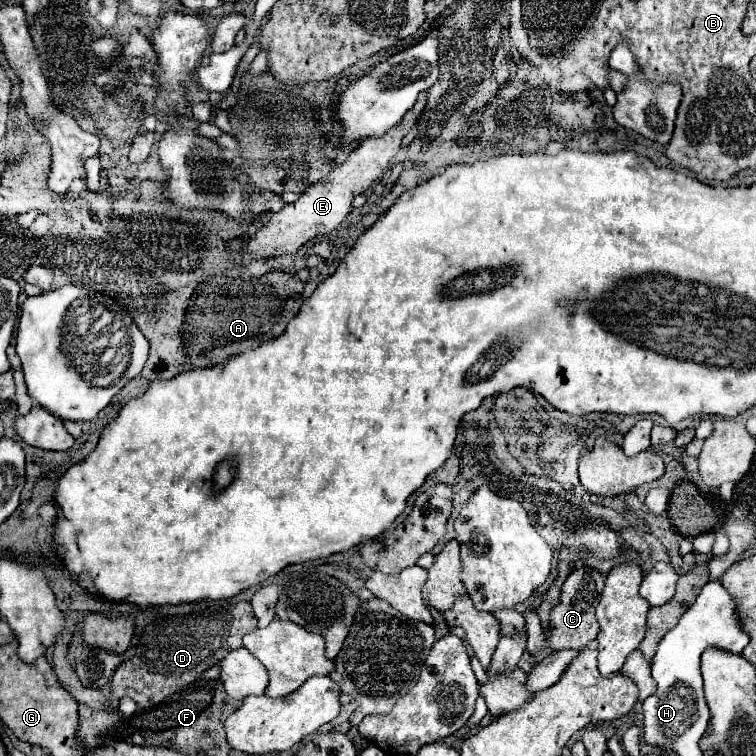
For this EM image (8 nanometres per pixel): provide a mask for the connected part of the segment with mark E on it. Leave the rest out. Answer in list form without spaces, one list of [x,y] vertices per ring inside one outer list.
[[[420,94],[412,110],[404,114],[402,122],[398,126],[392,126],[384,136],[366,138],[358,148],[354,148],[342,164],[338,164],[326,178],[312,184],[294,204],[286,204],[280,212],[272,214],[272,218],[244,244],[244,252],[256,254],[262,258],[276,258],[284,254],[294,254],[302,244],[312,240],[318,234],[330,234],[334,228],[342,224],[342,220],[352,212],[352,200],[354,196],[366,192],[372,182],[380,178],[380,174],[386,170],[390,160],[396,156],[396,152],[402,146],[404,136],[412,130],[412,126],[418,120],[418,114],[426,106],[426,94]]]

